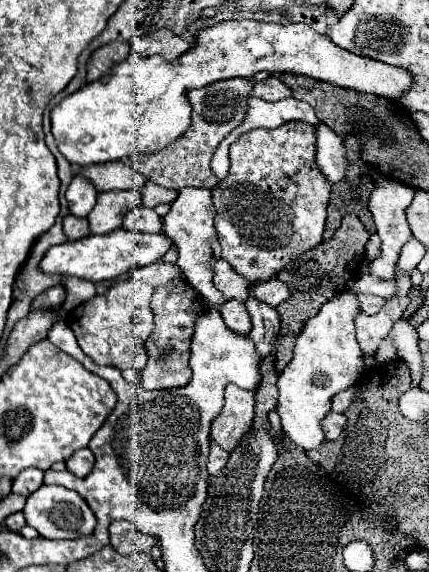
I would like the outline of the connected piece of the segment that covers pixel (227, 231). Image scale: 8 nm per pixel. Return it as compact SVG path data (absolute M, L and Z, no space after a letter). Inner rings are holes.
M288 122L274 130L256 128L242 134L230 146L230 174L212 190L216 206L214 226L222 244L222 258L248 282L270 280L290 260L322 242L330 186L330 180L316 164L316 132L312 124Z

